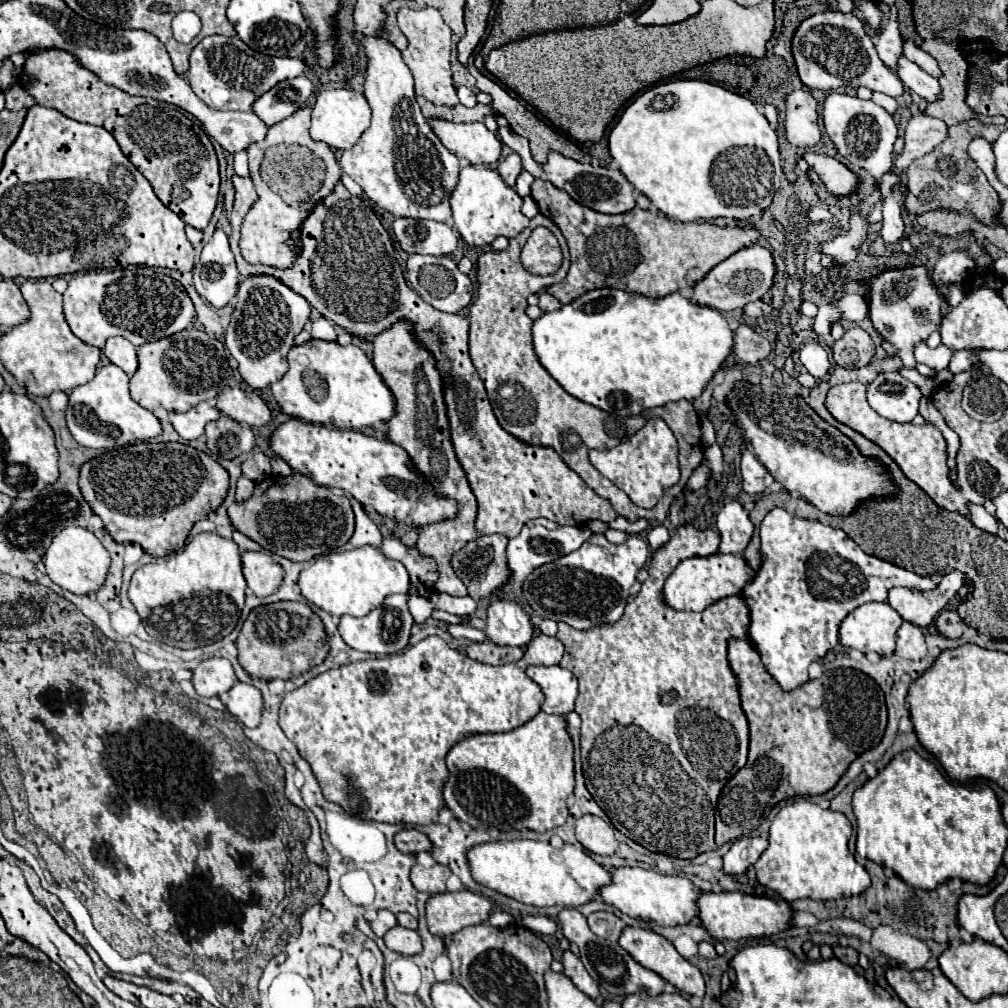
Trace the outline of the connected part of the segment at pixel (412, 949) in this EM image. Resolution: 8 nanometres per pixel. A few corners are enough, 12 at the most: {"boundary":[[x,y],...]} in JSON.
{"boundary":[[394,926],[384,944],[404,956],[420,954],[416,930]]}

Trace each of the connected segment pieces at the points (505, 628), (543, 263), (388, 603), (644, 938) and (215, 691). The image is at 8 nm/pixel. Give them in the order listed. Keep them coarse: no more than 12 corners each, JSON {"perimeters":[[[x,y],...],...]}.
{"perimeters":[[[520,604],[488,606],[486,636],[498,646],[526,646],[532,624]],[[534,228],[521,251],[534,275],[554,274],[560,244],[548,228]],[[388,596],[364,618],[342,616],[350,648],[396,654],[408,646],[408,596]],[[624,928],[618,944],[680,992],[704,996],[704,978],[660,934]],[[226,658],[200,662],[192,686],[200,696],[222,696],[236,682]]]}

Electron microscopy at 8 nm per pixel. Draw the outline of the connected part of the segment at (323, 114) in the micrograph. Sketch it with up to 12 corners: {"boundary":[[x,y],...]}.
{"boundary":[[324,90],[312,106],[310,136],[352,148],[368,126],[366,98]]}

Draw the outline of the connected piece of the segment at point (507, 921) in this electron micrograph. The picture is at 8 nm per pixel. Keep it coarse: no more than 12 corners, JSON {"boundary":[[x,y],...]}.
{"boundary":[[492,912],[488,922],[498,928],[514,926],[506,912]]}

